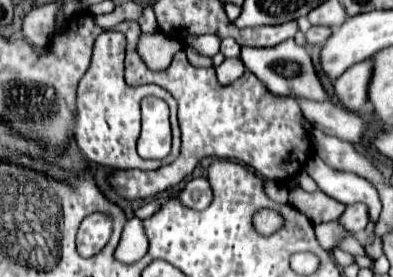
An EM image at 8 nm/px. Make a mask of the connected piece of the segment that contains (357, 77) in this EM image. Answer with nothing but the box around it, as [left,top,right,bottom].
[335,60,373,112]

